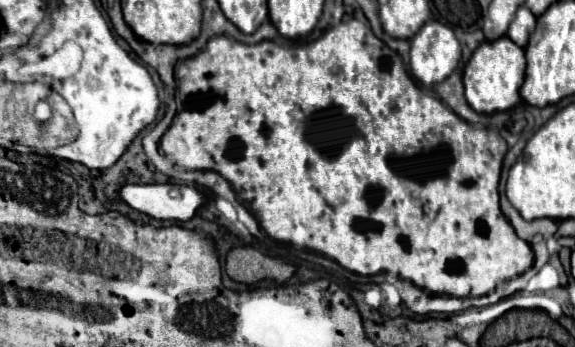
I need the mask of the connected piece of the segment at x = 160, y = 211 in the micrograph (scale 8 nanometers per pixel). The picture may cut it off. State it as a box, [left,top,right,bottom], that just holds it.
[119,184,205,220]

